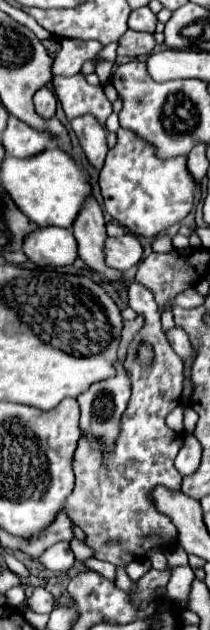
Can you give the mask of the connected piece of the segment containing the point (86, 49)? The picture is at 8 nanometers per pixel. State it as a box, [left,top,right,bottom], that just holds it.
[51,39,103,77]

